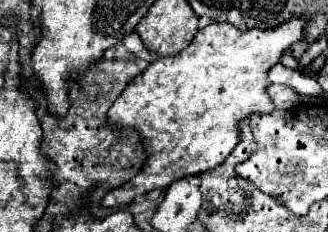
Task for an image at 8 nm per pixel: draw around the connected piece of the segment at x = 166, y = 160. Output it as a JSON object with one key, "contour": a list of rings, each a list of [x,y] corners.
{"contour":[[[292,17],[290,21],[272,29],[254,27],[248,31],[240,31],[232,23],[212,23],[196,33],[188,49],[172,57],[160,57],[152,61],[144,73],[136,75],[122,91],[122,95],[114,101],[114,105],[108,111],[108,117],[112,125],[128,125],[140,131],[148,159],[144,169],[122,187],[112,189],[104,197],[102,205],[128,205],[142,193],[148,193],[152,189],[164,189],[176,179],[198,175],[212,167],[218,167],[240,141],[240,121],[250,117],[252,113],[274,111],[274,103],[268,95],[268,71],[280,61],[282,53],[292,43],[304,39],[304,25],[306,21],[302,17]]]}

